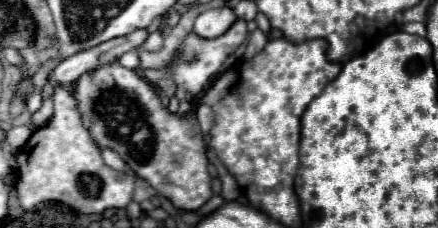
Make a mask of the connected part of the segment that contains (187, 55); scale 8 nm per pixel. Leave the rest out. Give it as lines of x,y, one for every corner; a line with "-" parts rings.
237,20
223,36
219,36
215,40
203,40
203,38
199,38
195,34
189,34
185,38
185,42
183,42
181,54
177,58
177,64
169,66
167,70
171,72
175,84
181,84
189,94
195,96
195,94
203,92
207,80
219,72
221,64
245,42
245,38
247,38
247,22
245,20

